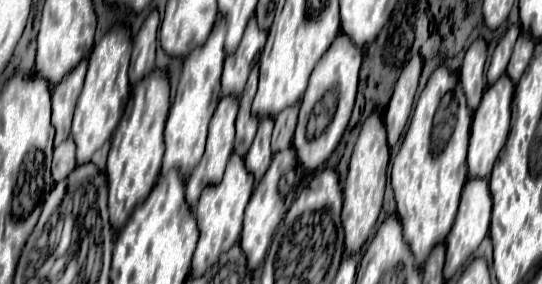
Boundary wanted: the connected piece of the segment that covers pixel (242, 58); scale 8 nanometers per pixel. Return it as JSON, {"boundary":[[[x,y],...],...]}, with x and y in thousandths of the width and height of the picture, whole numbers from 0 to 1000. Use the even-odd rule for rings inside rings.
{"boundary":[[[472,56],[461,63],[454,92],[454,120],[446,127],[446,148],[439,155],[439,176],[432,190],[421,190],[413,211],[410,246],[410,338],[432,331],[443,338],[454,296],[454,275],[461,261],[461,239],[472,225],[483,169],[491,148],[491,113],[476,99]]]}

